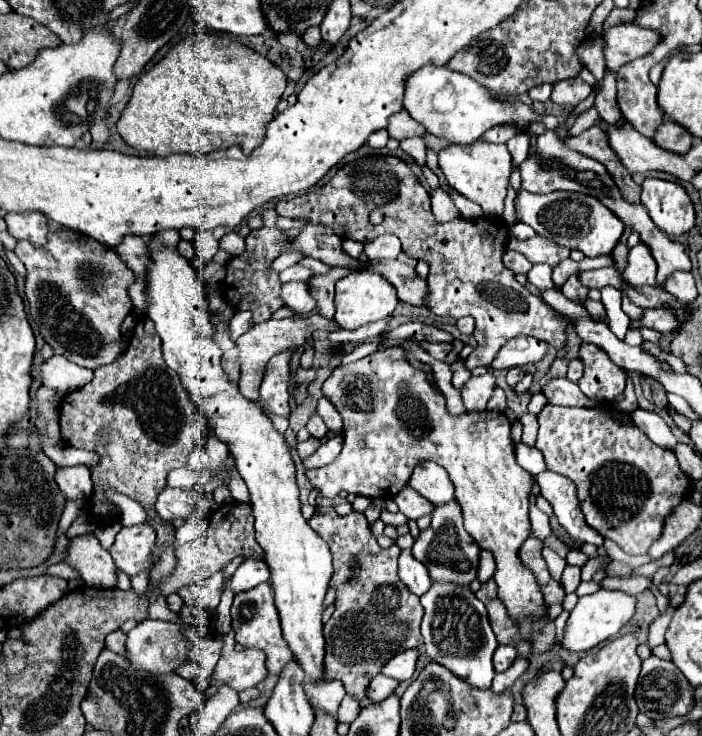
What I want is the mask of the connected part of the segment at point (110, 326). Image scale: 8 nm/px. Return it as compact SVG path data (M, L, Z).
M61 228L57 232L49 232L47 244L39 248L27 244L27 240L19 240L15 246L15 254L27 268L25 298L29 302L29 314L37 324L37 330L43 336L43 340L53 348L53 354L61 354L61 356L65 354L67 360L91 370L111 364L121 352L119 350L121 322L125 320L127 314L133 312L129 286L135 280L135 274L119 260L115 250L109 248L107 254L107 248L97 240L91 240L81 232Z

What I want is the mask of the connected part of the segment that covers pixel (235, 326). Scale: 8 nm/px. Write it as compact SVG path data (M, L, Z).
M249 310L247 312L237 312L229 324L231 324L231 338L233 340L237 340L241 334L245 334L247 330L251 330L255 326L253 324L253 314Z

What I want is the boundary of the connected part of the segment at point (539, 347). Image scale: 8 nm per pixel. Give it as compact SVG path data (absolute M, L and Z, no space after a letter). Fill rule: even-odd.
M515 336L511 338L501 352L497 352L493 364L489 364L489 370L503 370L503 368L515 368L515 366L525 366L525 364L535 364L537 360L543 358L547 350L547 344L531 338L531 336Z

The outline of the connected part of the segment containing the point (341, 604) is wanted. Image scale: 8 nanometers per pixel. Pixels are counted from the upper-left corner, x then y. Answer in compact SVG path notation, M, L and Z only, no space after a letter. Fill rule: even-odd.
M321 506L309 520L309 526L329 544L335 566L331 586L337 588L337 598L335 612L325 624L325 676L327 680L339 678L345 690L353 694L361 706L367 706L371 702L365 698L365 690L387 660L397 656L401 650L419 648L423 644L419 632L423 606L419 596L407 592L407 586L397 576L399 546L383 550L371 534L363 512L339 516L331 506ZM353 554L361 560L361 572L355 580L351 580L349 570L349 558Z

